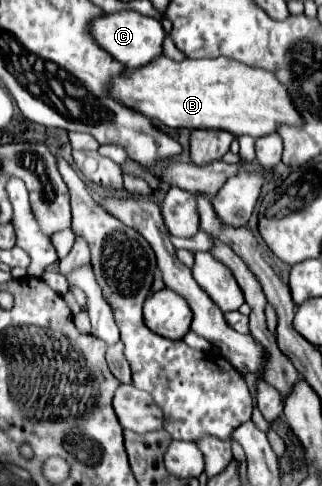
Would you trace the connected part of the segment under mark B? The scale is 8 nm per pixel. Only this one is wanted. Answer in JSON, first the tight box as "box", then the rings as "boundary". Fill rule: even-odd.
{"box":[109,56,303,138],"boundary":[[[159,56],[143,68],[127,70],[127,74],[113,78],[109,90],[117,102],[147,114],[149,118],[157,118],[169,128],[207,128],[225,130],[237,138],[243,134],[261,138],[277,132],[283,124],[303,126],[303,118],[299,118],[299,112],[291,106],[287,86],[283,86],[275,74],[227,58],[187,58],[183,62],[173,62],[167,56]]]}

